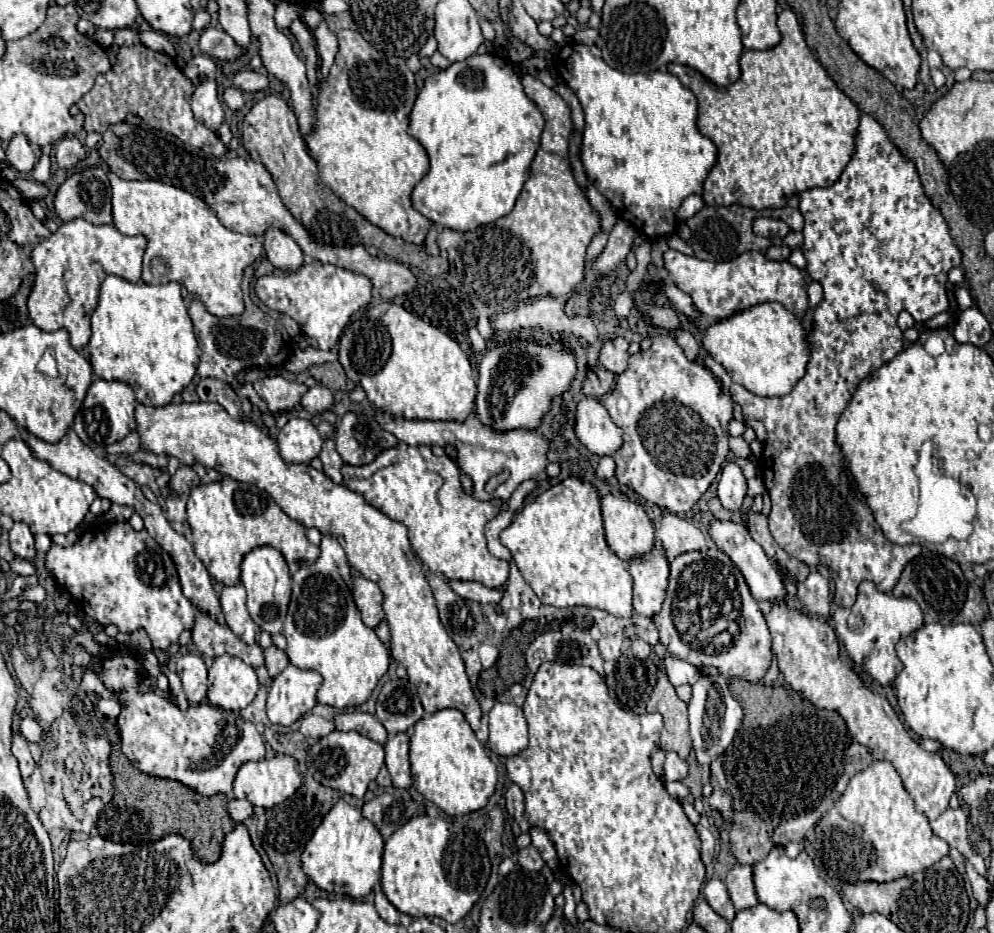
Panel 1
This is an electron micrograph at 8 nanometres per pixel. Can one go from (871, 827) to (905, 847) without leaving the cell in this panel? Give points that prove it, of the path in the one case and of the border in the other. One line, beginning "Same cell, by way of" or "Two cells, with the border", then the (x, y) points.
Same cell, by way of (881, 842), (899, 844)

